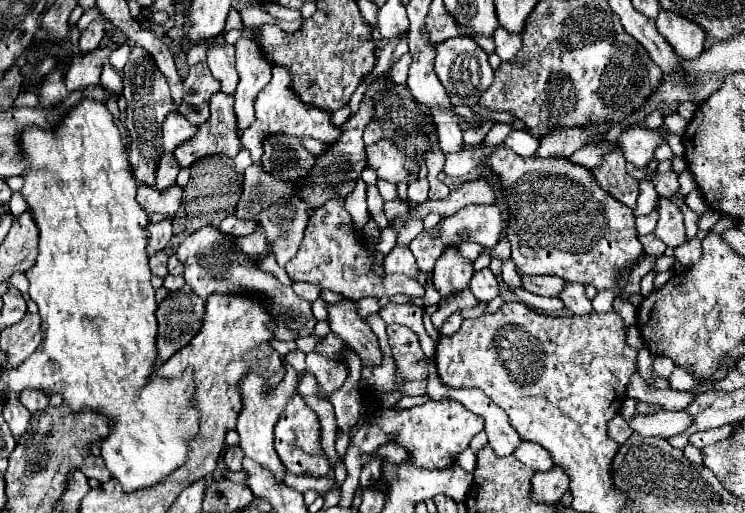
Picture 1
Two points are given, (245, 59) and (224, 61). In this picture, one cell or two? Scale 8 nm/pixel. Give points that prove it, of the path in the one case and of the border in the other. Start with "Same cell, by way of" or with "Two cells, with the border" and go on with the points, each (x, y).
Two cells, with the border (233, 95), (236, 91), (239, 82), (238, 71), (235, 67), (235, 46)

